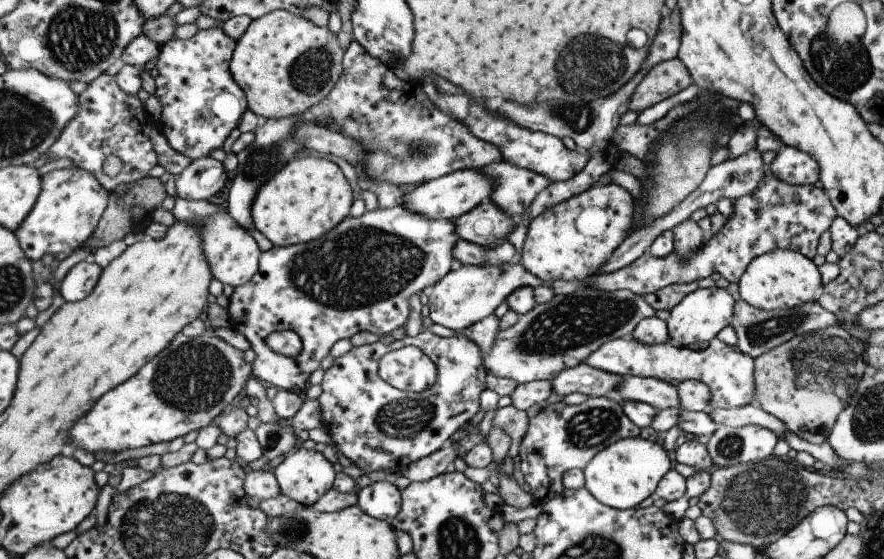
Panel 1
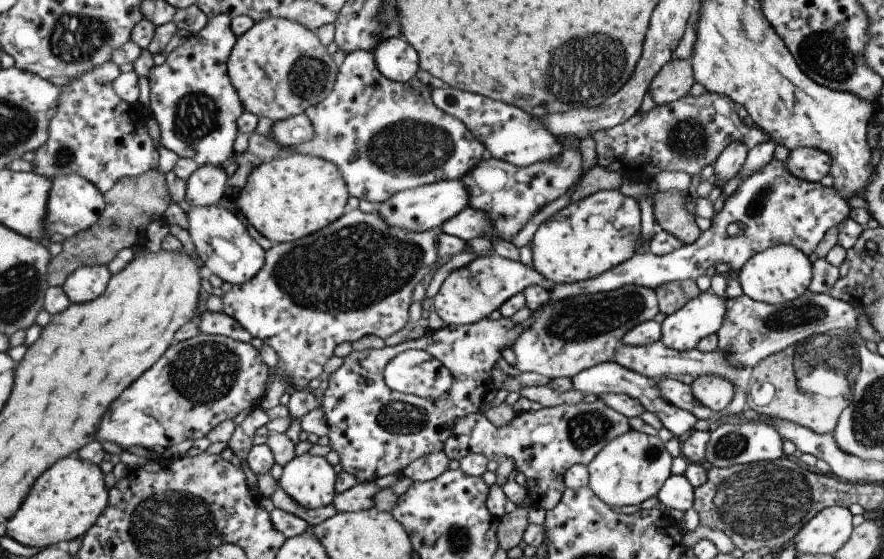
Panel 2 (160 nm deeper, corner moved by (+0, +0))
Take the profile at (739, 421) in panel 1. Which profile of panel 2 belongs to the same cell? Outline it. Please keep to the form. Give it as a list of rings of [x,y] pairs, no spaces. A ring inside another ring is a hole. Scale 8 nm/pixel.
[[[667,377],[659,378],[656,382],[662,397],[673,403],[677,408],[690,412],[697,420],[709,418],[710,410],[700,404],[700,402],[691,394],[691,387],[680,381]]]

